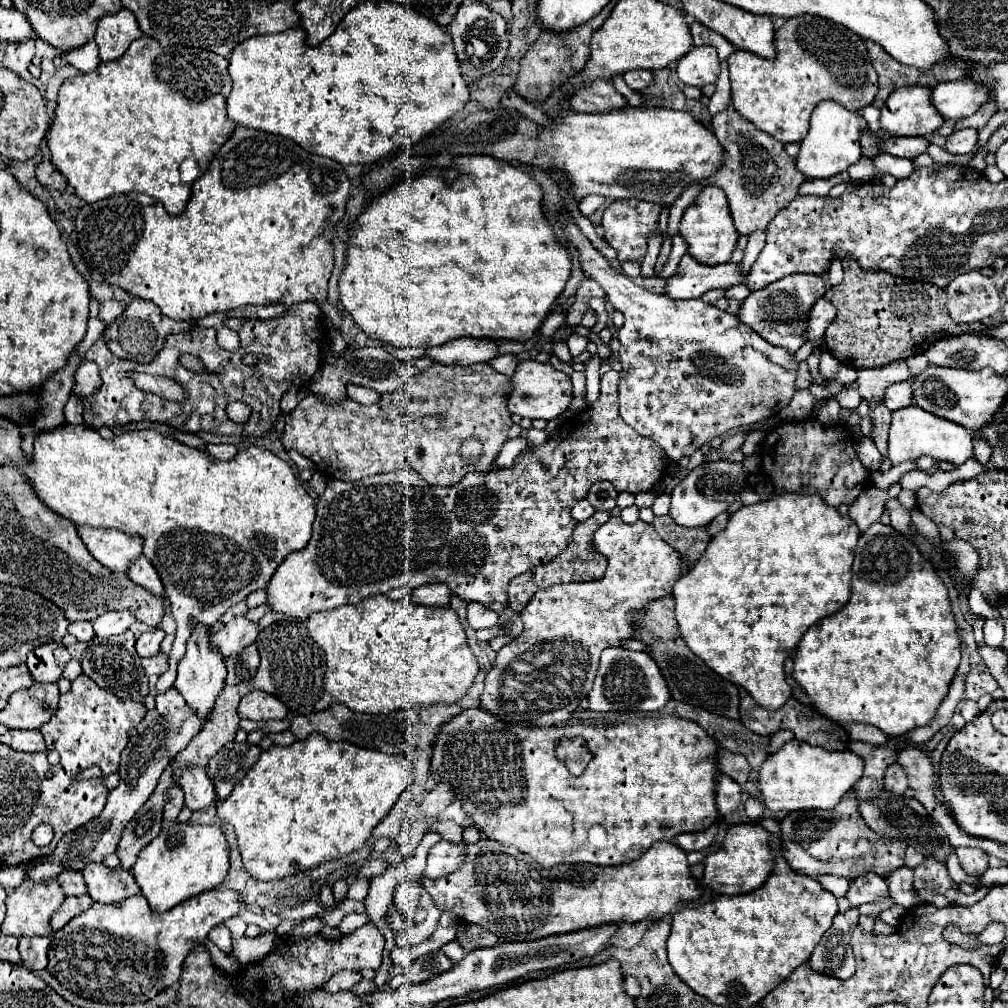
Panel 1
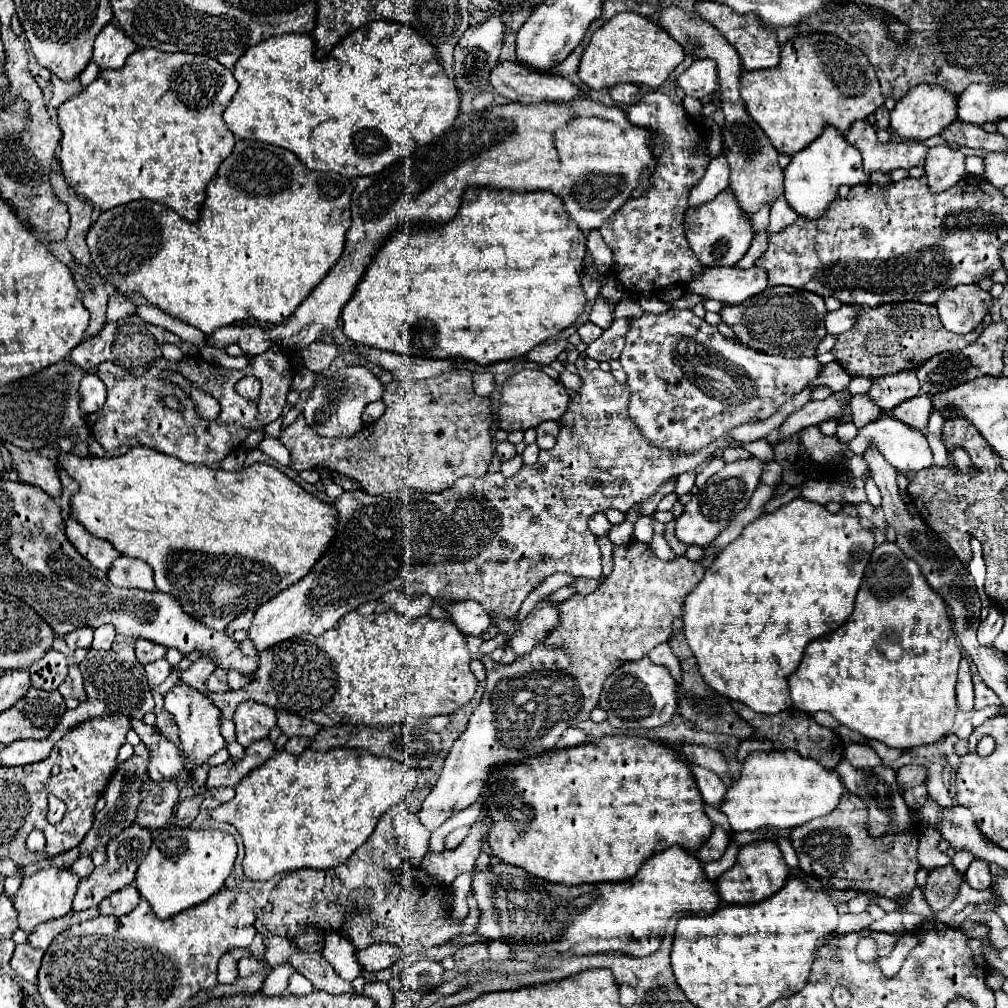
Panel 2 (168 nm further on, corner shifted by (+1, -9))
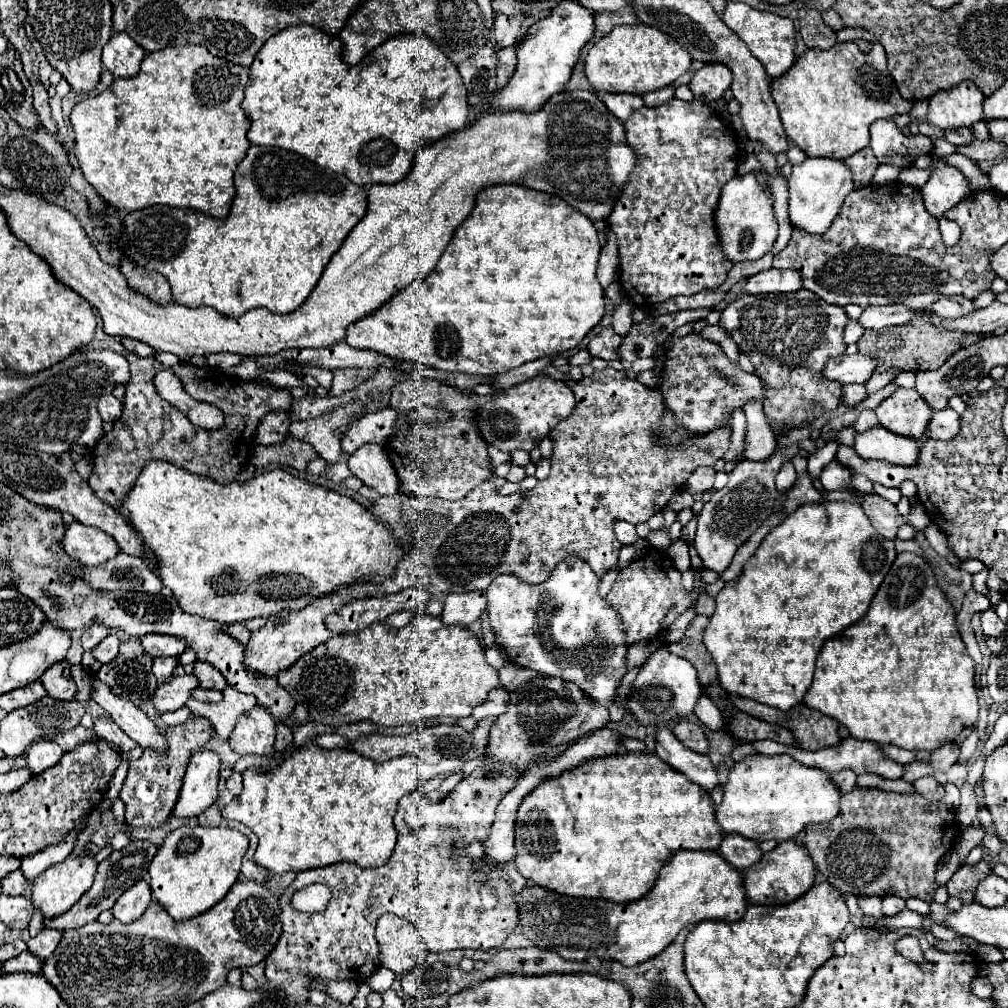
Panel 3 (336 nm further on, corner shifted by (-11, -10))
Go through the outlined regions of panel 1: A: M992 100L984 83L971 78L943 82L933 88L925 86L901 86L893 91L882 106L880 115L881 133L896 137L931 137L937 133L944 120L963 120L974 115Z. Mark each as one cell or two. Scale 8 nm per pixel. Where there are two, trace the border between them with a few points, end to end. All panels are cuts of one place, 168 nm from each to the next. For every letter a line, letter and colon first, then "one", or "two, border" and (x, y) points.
A: two, border (932, 88), (931, 102), (944, 119)

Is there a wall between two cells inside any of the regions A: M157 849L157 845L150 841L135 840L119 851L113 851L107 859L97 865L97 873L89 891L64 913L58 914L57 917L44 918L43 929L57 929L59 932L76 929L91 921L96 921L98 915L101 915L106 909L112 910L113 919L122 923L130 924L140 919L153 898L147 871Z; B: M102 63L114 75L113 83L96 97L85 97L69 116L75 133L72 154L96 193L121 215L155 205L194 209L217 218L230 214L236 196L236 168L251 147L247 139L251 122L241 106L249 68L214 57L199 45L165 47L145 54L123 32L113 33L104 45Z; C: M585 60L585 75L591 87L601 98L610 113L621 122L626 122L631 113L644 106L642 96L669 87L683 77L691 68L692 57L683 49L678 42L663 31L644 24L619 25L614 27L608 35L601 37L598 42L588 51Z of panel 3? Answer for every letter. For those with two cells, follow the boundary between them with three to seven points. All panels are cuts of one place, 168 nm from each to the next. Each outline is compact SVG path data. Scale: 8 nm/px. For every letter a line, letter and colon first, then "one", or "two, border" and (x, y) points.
A: two, border (146, 879), (140, 879), (132, 884), (113, 903), (111, 909)
B: two, border (145, 54), (139, 70), (133, 76), (115, 78)
C: two, border (597, 92), (626, 92), (641, 96)

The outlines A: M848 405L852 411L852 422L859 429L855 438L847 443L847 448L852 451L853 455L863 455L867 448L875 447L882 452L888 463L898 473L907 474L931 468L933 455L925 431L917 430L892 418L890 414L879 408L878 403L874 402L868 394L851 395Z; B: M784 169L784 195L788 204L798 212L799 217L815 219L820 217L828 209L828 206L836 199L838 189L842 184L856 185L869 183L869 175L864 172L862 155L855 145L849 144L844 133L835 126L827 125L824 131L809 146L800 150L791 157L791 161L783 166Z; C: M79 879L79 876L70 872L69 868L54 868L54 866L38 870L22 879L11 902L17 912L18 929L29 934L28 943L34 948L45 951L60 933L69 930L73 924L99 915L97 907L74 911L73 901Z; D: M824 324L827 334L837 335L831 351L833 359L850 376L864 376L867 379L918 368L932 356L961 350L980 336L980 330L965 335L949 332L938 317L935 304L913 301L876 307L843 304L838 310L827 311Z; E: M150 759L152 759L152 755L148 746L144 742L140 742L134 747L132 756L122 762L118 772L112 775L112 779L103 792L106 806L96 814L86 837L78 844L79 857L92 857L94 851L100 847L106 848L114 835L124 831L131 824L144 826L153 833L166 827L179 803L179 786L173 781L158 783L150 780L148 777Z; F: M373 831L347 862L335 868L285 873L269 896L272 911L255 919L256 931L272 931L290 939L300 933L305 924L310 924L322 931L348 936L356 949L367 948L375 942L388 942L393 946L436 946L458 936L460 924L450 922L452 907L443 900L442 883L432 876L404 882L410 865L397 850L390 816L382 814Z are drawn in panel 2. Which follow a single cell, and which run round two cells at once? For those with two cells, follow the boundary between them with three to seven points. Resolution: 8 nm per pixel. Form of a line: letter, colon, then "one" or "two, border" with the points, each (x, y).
A: two, border (885, 413), (879, 419), (859, 429)
B: one
C: two, border (73, 909), (59, 917), (40, 923), (29, 935)
D: two, border (853, 305), (856, 313), (853, 323), (847, 330), (837, 335)
E: two, border (149, 779), (141, 788), (141, 799), (137, 807), (135, 823)
F: one

